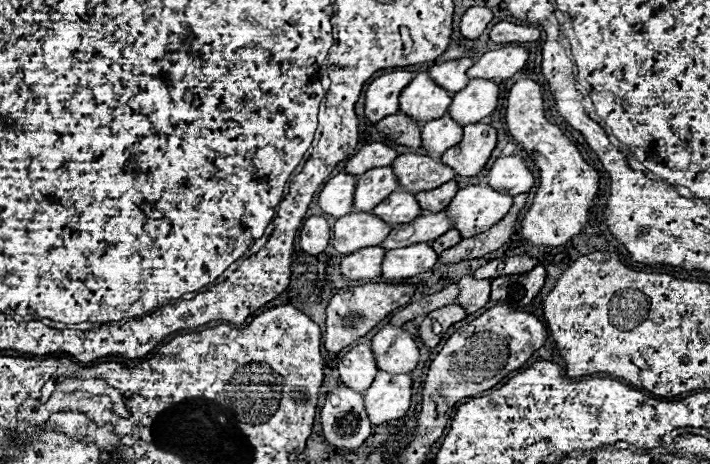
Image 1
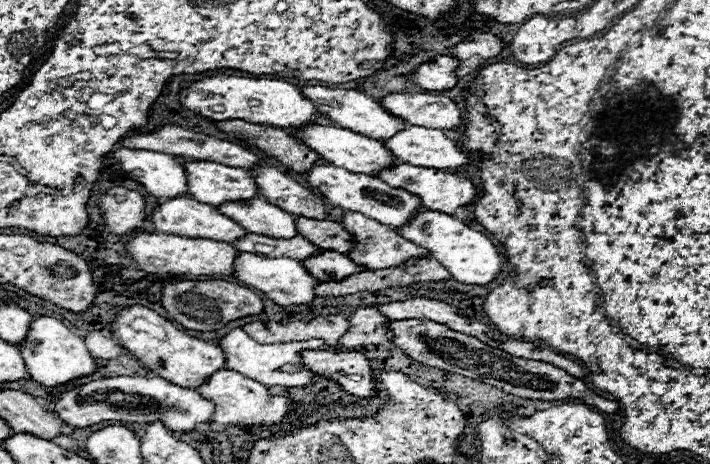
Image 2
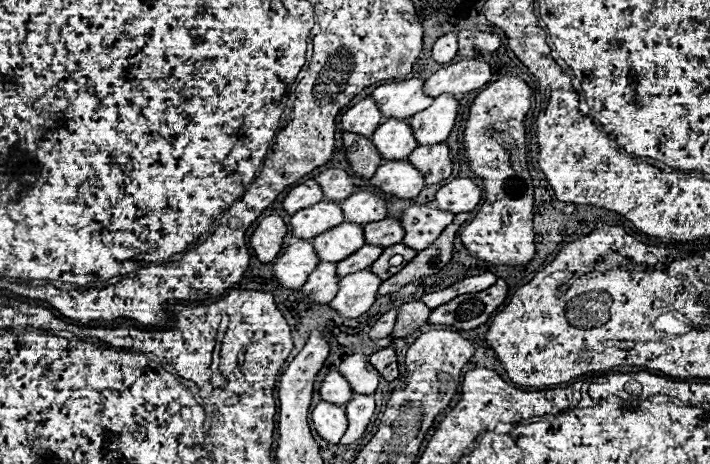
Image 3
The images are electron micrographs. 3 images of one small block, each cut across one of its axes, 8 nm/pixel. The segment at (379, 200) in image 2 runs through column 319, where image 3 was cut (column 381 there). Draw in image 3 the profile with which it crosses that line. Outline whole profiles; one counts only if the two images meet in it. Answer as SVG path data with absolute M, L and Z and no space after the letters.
M386 160L370 178L370 184L398 198L416 198L424 188L424 176L408 160Z

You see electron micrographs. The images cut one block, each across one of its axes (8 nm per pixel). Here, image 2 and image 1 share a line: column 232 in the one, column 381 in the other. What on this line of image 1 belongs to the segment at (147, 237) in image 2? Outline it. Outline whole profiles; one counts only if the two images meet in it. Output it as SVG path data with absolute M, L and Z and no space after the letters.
M370 246L342 258L340 272L346 280L372 280L382 274L384 248Z

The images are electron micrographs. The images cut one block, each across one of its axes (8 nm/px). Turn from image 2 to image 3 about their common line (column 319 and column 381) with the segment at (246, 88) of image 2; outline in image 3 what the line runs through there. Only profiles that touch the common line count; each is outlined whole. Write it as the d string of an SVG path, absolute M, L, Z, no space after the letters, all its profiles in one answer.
M372 96L360 100L354 104L344 116L342 116L342 130L344 132L356 132L360 136L372 136L376 130L376 124L380 124L382 112L378 104L372 100Z

